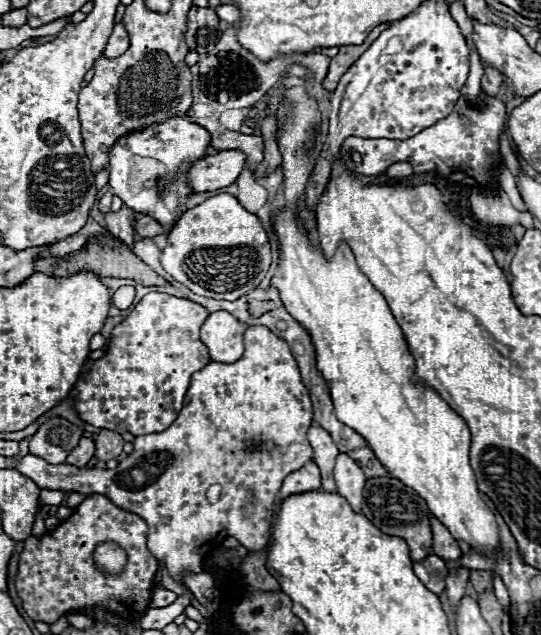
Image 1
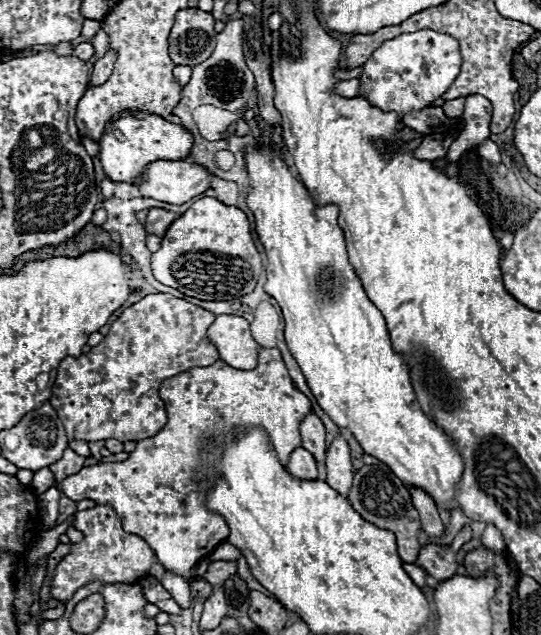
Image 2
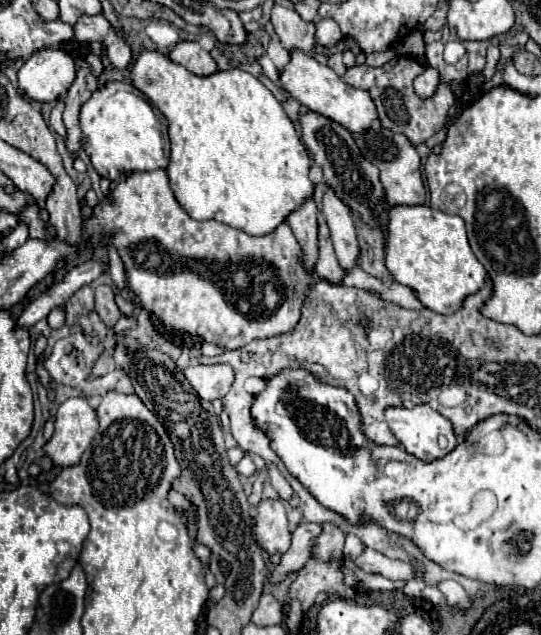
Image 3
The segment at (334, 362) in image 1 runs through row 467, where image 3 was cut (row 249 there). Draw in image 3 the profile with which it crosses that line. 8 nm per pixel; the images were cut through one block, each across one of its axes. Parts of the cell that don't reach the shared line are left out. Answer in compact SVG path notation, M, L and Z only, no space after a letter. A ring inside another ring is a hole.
M392 206L388 210L388 234L386 234L386 268L394 276L394 280L402 286L408 286L416 298L422 302L424 308L438 312L438 314L450 314L458 310L458 304L462 300L484 286L486 270L476 260L468 246L466 238L466 226L460 216L446 214L442 210L430 208L430 206Z

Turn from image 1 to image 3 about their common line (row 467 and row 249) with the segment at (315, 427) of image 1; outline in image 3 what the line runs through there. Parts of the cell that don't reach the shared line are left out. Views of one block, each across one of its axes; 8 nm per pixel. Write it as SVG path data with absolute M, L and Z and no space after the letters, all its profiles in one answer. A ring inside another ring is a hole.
M322 220L318 224L318 262L314 268L316 268L316 274L328 282L340 282L344 276L344 270L340 268L336 254L334 254L330 230L328 230L326 222L322 222Z

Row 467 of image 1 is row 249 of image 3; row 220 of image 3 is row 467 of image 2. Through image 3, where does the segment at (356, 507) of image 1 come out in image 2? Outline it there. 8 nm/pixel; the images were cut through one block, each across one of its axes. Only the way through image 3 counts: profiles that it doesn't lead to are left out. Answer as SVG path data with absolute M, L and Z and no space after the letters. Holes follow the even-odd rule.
M340 434L334 438L334 442L326 452L326 470L328 470L326 482L342 496L348 496L354 480L354 468L350 460L348 442Z

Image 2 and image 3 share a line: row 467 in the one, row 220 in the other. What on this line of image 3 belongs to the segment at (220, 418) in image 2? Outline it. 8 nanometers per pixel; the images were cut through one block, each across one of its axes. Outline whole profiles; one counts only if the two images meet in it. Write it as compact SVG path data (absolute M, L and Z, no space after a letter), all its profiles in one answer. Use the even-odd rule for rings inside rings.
M164 170L132 172L114 188L112 196L116 200L114 204L98 204L94 208L94 218L84 222L84 236L86 240L90 236L94 246L98 246L102 238L114 240L114 246L124 262L130 290L140 298L142 308L154 316L166 332L172 336L198 336L206 342L220 344L226 350L234 350L256 338L270 338L294 330L310 286L316 282L314 268L304 268L304 252L286 222L266 236L250 236L216 220L196 222L176 202ZM236 256L252 256L274 262L284 288L282 300L276 308L272 308L272 312L268 308L260 308L260 312L244 316L228 300L224 300L222 290L216 284L210 284L210 280L200 278L192 270L170 272L170 262L178 258L226 264Z

